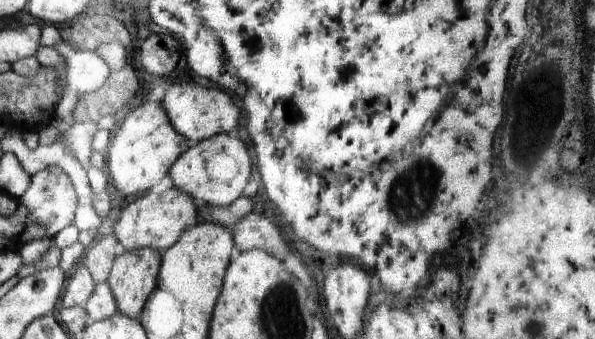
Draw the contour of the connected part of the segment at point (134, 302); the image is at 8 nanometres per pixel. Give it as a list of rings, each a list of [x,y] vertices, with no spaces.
[[[146,247],[137,251],[125,252],[114,259],[107,283],[113,292],[118,312],[132,320],[139,320],[144,304],[156,288],[161,254],[157,250]]]

